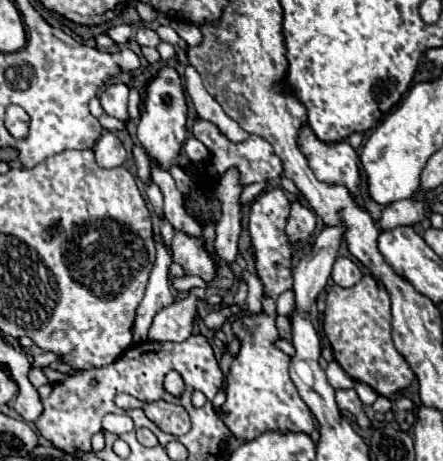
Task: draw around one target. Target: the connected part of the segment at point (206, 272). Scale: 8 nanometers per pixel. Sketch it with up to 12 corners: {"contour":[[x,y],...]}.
{"contour":[[174,230],[172,260],[186,276],[216,280],[216,262],[204,236]]}

